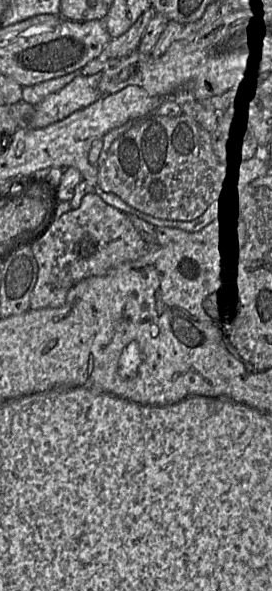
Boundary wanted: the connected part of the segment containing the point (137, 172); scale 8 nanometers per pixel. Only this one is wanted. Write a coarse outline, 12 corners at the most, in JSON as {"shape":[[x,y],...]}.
{"shape":[[184,114],[113,141],[97,187],[192,221],[235,167]]}

